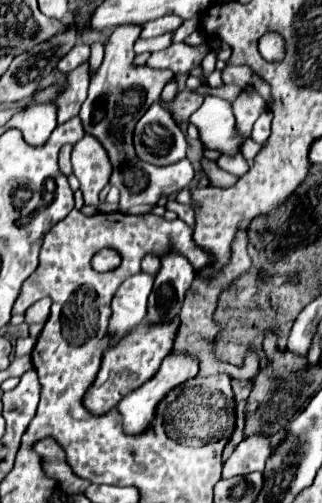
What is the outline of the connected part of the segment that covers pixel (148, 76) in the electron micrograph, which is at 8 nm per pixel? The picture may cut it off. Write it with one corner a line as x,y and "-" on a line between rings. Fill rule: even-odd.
124,24
114,28
106,44
104,62
98,68
98,72
92,76
88,98
84,100
80,110
84,132
90,136
96,136
96,140
108,152
108,158
112,164
110,184
120,190
120,210
128,210
130,206
138,206
138,204
156,204
162,196
170,196
174,192
180,192
182,188
188,188
194,178
194,170
188,158
172,166
152,166
144,160
138,160
134,152
132,134
134,134
136,120
160,98
162,88
170,80
174,80
172,70
132,66
132,60
134,60
132,46
138,40
140,32
142,32
142,26
136,26
136,24

